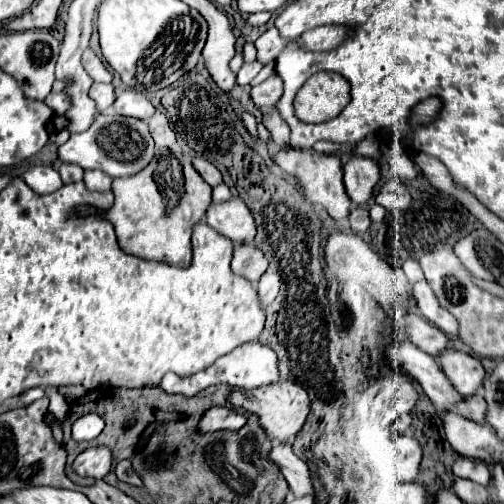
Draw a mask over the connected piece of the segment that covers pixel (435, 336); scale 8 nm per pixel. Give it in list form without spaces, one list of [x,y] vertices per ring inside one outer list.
[[[411,312],[407,316],[407,324],[409,324],[409,338],[411,338],[411,342],[415,346],[419,346],[421,350],[425,350],[427,354],[433,354],[437,358],[445,348],[453,348],[451,338],[447,334],[443,334],[439,328],[431,326],[419,314]]]

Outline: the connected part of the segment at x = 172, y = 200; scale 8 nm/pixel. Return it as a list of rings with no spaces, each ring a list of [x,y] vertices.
[[[157,148],[153,162],[149,162],[139,174],[131,178],[115,178],[115,204],[111,210],[95,210],[81,206],[77,214],[107,214],[115,226],[119,244],[125,252],[159,260],[169,266],[189,266],[191,264],[191,230],[203,218],[209,208],[209,184],[193,168],[187,154],[177,150]]]

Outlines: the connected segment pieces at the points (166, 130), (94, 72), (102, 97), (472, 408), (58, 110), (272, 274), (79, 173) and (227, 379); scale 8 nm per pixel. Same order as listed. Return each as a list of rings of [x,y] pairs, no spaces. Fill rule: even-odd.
[[[155,112],[155,116],[149,118],[149,130],[151,130],[151,136],[155,140],[155,146],[159,144],[159,146],[165,146],[165,148],[171,148],[175,144],[175,132],[171,130],[165,114]],[[153,124],[155,124],[155,128],[151,128]]]
[[[87,48],[83,52],[83,66],[87,70],[87,74],[95,80],[95,82],[111,82],[111,72],[105,68],[105,64],[95,56],[95,52],[91,48]]]
[[[93,84],[91,90],[89,90],[89,96],[99,106],[99,112],[107,110],[115,102],[115,92],[113,92],[111,84]]]
[[[475,394],[475,396],[471,396],[471,398],[465,398],[463,402],[459,402],[457,406],[457,412],[461,414],[461,416],[465,416],[465,418],[469,418],[469,420],[473,420],[473,422],[485,422],[485,418],[483,418],[483,414],[487,412],[487,402],[483,402],[483,396],[481,394]]]
[[[51,92],[51,94],[45,98],[45,104],[47,104],[57,116],[61,116],[61,114],[65,114],[67,106],[71,106],[71,100],[69,100],[67,94],[55,94],[55,92]]]
[[[265,255],[269,260],[269,266],[267,272],[261,276],[259,286],[257,286],[259,288],[259,296],[261,296],[261,308],[264,310],[275,300],[283,283],[283,276],[281,276],[281,270],[279,270],[277,256]]]
[[[61,164],[59,166],[59,174],[61,174],[61,180],[65,184],[71,184],[71,182],[79,182],[83,180],[83,168],[79,164]]]
[[[247,342],[239,348],[235,348],[233,352],[229,352],[227,356],[219,358],[211,368],[207,370],[201,370],[193,376],[187,376],[187,378],[179,378],[177,374],[169,372],[167,376],[163,376],[159,387],[161,387],[167,394],[183,394],[185,398],[191,398],[195,394],[199,394],[201,390],[213,386],[213,384],[231,384],[231,386],[241,386],[245,390],[251,390],[251,388],[259,388],[259,386],[267,386],[271,382],[279,382],[281,376],[279,376],[279,370],[277,370],[277,354],[269,348],[269,346],[263,346],[259,342]]]

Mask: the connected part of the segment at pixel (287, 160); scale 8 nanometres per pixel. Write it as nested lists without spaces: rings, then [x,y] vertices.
[[[287,148],[287,150],[279,150],[273,156],[273,162],[285,170],[289,176],[295,178],[295,186],[303,188],[303,194],[309,202],[321,204],[327,208],[329,216],[335,220],[345,220],[351,212],[351,200],[345,192],[343,186],[343,168],[341,168],[341,160],[339,156],[333,154],[319,154],[315,150],[295,150],[295,148]]]

